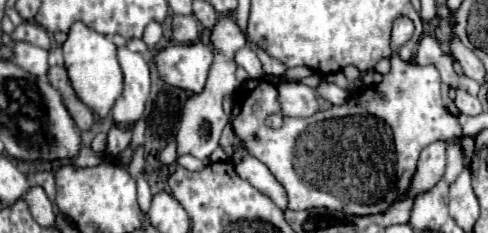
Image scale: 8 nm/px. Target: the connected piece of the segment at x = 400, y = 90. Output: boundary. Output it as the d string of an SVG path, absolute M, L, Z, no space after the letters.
M398 16L392 24L390 46L392 46L392 68L384 76L378 86L360 88L354 96L348 98L342 106L332 106L328 110L318 110L310 118L284 118L282 128L272 130L264 124L268 114L280 110L276 100L276 86L264 80L246 80L234 98L232 108L232 128L238 140L248 144L252 156L256 156L262 164L268 166L272 176L284 186L288 196L290 210L306 210L306 208L330 208L342 210L344 214L366 216L372 212L384 212L392 200L396 200L408 188L414 172L418 156L424 144L432 144L444 140L448 148L458 148L462 134L462 126L456 116L452 116L440 98L440 74L434 66L418 66L398 58L398 48L410 40L414 34L414 26L406 16Z

